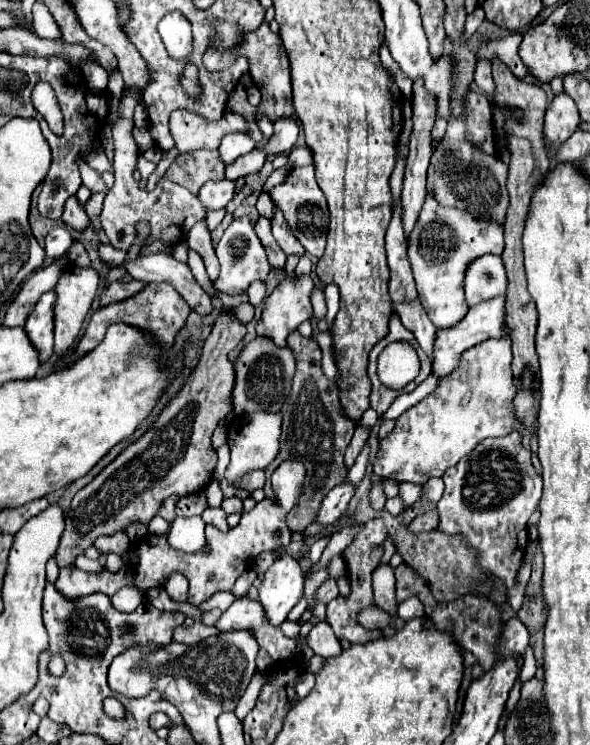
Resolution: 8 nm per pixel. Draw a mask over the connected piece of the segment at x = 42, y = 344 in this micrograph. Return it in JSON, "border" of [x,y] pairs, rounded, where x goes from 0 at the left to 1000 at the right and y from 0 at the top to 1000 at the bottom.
{"border":[[[90,389],[76,392],[59,408],[42,435],[42,446],[56,459],[56,464],[66,470],[69,486],[76,486],[90,472],[86,467],[90,464],[90,405],[93,405],[93,392]]]}

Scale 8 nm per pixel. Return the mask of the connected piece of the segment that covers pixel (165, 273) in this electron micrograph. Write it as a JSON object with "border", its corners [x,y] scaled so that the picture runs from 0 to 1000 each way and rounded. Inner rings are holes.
{"border":[[[256,341],[232,349],[212,349],[208,354],[229,376],[286,379],[314,400],[327,419],[341,424],[358,419],[358,403],[327,373],[317,352],[303,352],[286,341]]]}

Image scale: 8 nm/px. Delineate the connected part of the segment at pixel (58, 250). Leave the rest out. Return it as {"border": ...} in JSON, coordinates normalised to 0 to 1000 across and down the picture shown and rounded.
{"border":[[[93,303],[93,306],[80,314],[80,319],[76,319],[76,341],[80,341],[83,346],[97,349],[97,346],[103,346],[103,344],[117,336],[120,328],[124,328],[124,319],[120,319],[117,309],[107,306],[107,303]]]}

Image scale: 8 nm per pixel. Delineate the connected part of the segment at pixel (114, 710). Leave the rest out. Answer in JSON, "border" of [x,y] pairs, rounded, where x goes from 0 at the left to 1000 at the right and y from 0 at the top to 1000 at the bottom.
{"border":[[[178,937],[175,940],[175,950],[178,950],[178,958],[185,964],[192,964],[192,966],[212,964],[212,950],[208,950],[208,945],[198,937]]]}

